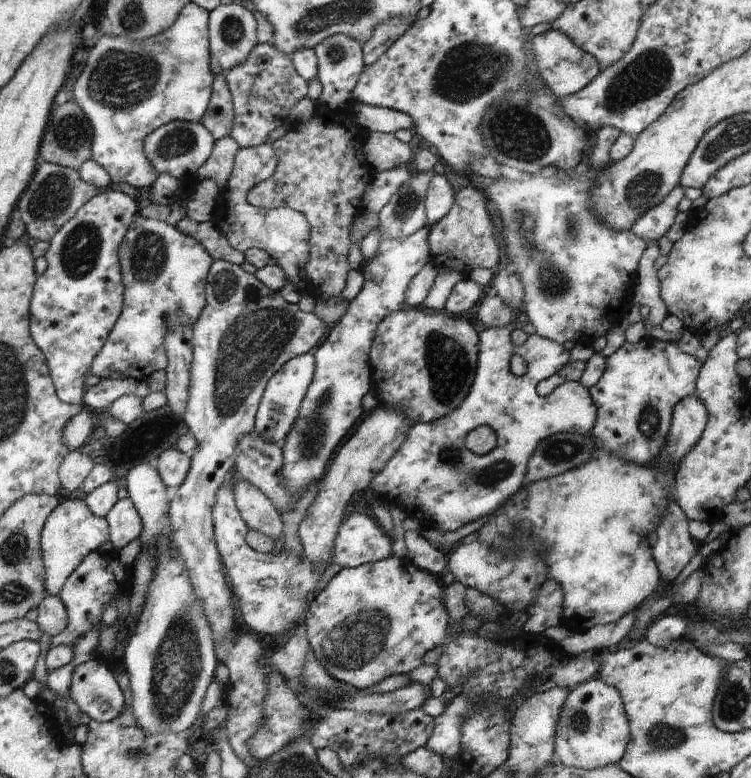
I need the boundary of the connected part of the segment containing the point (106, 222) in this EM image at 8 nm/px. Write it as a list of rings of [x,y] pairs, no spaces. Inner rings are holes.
[[[113,186],[102,190],[56,232],[44,256],[48,269],[33,287],[29,332],[44,354],[58,399],[66,405],[83,404],[84,376],[122,313],[124,286],[118,250],[140,205]]]

